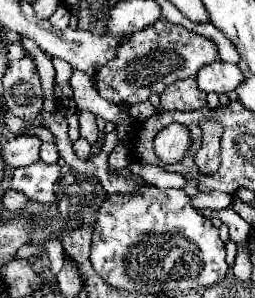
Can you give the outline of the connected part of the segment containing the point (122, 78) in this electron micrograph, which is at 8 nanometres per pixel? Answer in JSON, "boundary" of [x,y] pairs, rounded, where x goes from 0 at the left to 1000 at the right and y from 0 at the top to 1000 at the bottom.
{"boundary":[[[624,64],[576,97],[553,97],[522,117],[506,117],[467,158],[443,205],[404,218],[373,258],[365,285],[388,305],[388,319],[451,352],[475,346],[545,346],[576,339],[592,312],[631,312],[655,285],[671,285],[694,265],[765,258],[765,245],[788,232],[788,218],[851,205],[851,158],[827,131],[773,117],[757,104],[733,104],[710,84],[678,84],[655,64]]]}

